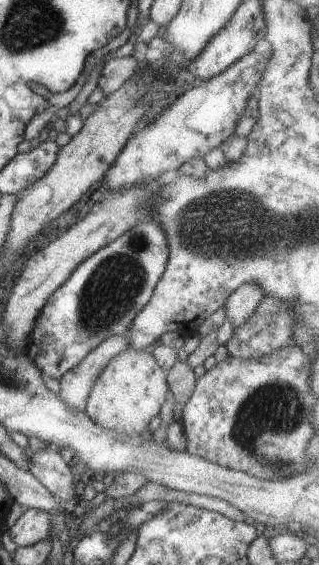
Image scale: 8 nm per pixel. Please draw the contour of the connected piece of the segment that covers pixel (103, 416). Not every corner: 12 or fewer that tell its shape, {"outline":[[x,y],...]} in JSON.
{"outline":[[150,350],[116,354],[87,416],[141,435],[171,395]]}

